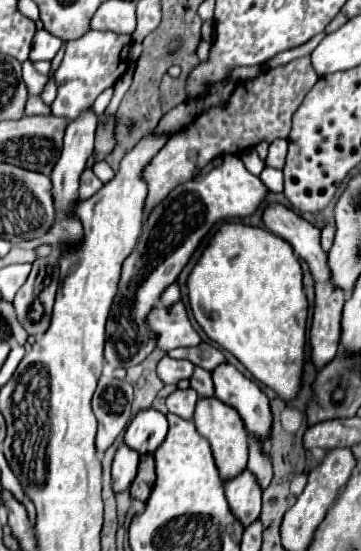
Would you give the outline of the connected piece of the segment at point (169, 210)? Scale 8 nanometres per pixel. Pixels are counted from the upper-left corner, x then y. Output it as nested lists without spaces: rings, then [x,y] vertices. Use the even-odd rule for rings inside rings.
[[[227,155],[219,157],[217,163],[209,163],[191,181],[177,185],[159,205],[151,209],[135,249],[123,261],[119,289],[107,317],[105,361],[111,367],[129,369],[131,365],[141,363],[157,347],[157,335],[145,325],[145,319],[157,299],[179,277],[193,251],[215,223],[251,215],[263,201],[265,193],[267,187],[261,179],[251,175],[237,155]],[[147,265],[156,266],[147,274]]]

